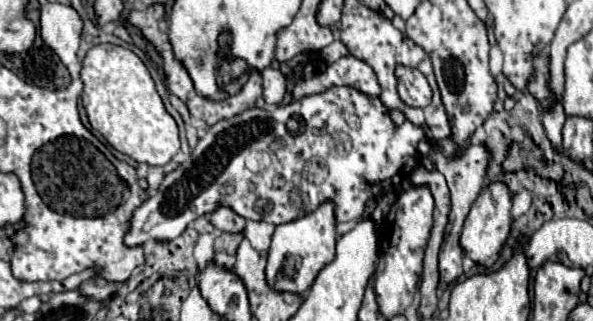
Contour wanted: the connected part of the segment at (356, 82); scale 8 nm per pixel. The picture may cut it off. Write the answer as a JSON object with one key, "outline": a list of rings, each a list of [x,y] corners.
{"outline":[[[347,55],[347,57],[341,57],[335,63],[327,65],[327,69],[323,73],[297,83],[293,87],[291,101],[303,99],[305,95],[315,95],[315,93],[327,91],[333,85],[353,87],[353,89],[357,89],[369,97],[379,97],[379,93],[381,93],[373,69],[367,63],[363,63],[361,59]]]}

